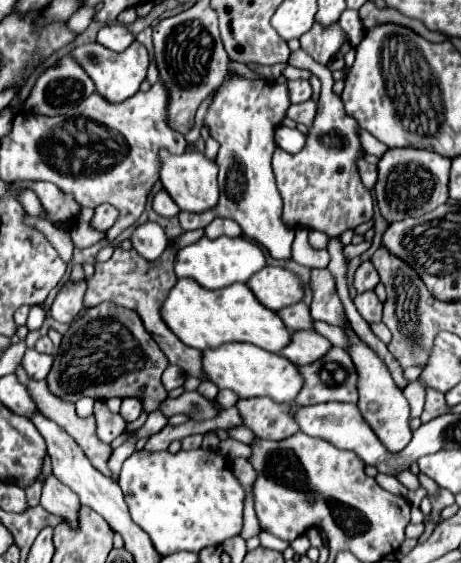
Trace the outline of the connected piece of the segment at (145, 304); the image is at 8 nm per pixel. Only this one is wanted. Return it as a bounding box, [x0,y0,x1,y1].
[84,239,200,377]

